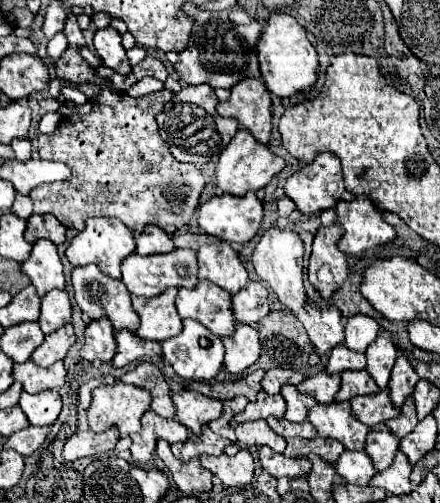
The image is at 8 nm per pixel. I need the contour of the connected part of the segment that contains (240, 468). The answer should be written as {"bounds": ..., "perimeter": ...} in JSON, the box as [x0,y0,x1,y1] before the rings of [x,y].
{"bounds":[200,451,254,487],"perimeter":[[[238,451],[232,457],[202,455],[200,463],[204,469],[212,471],[226,487],[246,487],[246,473],[254,473],[254,457],[250,451]]]}

